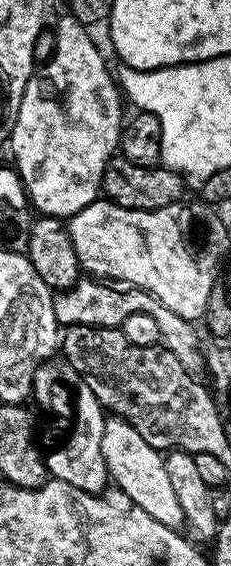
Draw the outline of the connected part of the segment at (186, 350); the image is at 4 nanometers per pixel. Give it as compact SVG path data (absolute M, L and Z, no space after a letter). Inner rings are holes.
M81 278L73 287L54 295L54 314L57 315L59 324L67 328L73 325L89 325L94 328L120 329L125 320L134 313L149 314L153 318L160 327L164 347L174 354L187 373L196 375L206 367L206 355L200 350L201 340L196 330L198 327L192 321L181 318L175 311L169 310L159 299L139 287L117 287L95 278Z

